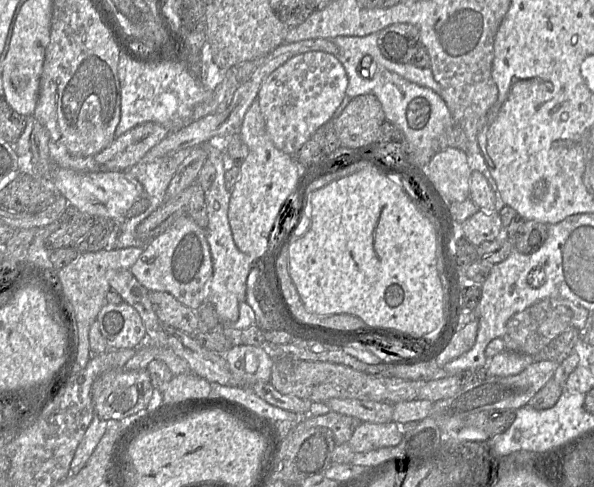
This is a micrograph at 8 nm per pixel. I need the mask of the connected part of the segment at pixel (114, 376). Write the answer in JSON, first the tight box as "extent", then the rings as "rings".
{"extent":[92,369,154,420],"rings":[[[114,369],[99,375],[92,384],[95,413],[104,420],[120,420],[143,413],[154,393],[146,370]]]}

